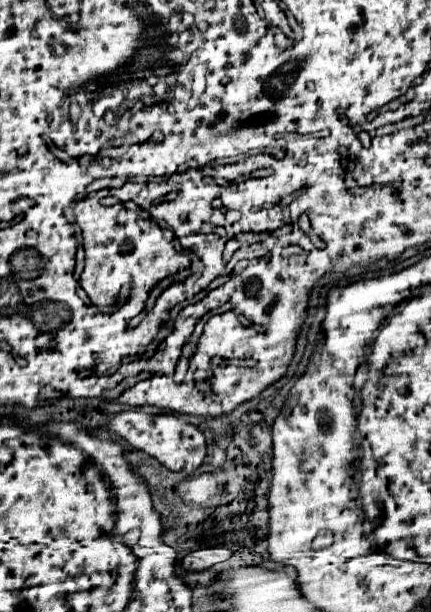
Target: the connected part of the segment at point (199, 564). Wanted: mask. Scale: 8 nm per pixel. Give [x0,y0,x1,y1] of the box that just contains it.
[182,545,232,571]

